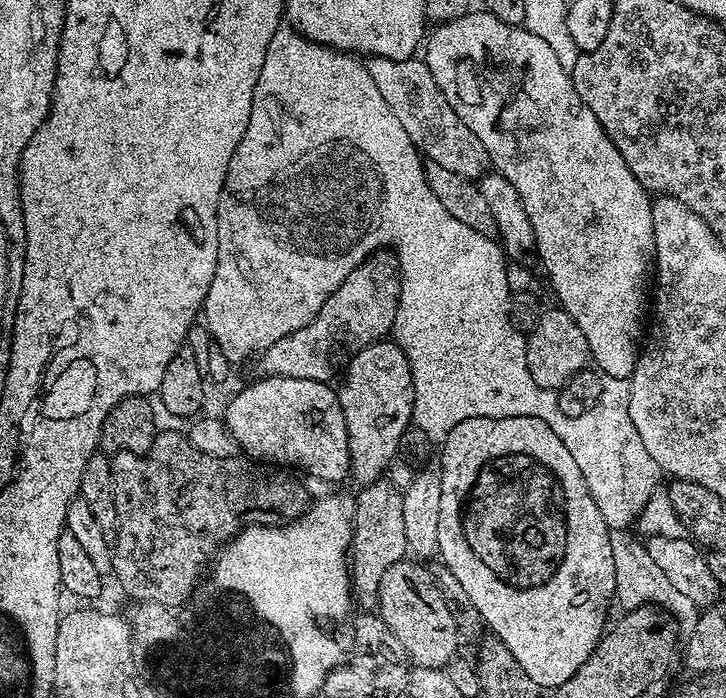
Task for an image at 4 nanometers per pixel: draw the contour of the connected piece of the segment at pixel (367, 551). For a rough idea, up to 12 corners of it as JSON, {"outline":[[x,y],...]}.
{"outline":[[387,478],[355,493],[355,603],[372,610],[382,574],[409,555],[404,493]]}

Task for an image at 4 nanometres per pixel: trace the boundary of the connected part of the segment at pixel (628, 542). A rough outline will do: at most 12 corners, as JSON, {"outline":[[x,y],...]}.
{"outline":[[622,532],[613,537],[621,609],[654,605],[689,632],[700,609]]}

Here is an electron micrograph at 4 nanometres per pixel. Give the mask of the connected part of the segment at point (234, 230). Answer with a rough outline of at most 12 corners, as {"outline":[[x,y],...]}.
{"outline":[[282,26],[216,203],[230,364],[385,246],[411,423],[542,418],[612,530],[661,470],[628,380],[566,418],[506,257],[367,63]]}

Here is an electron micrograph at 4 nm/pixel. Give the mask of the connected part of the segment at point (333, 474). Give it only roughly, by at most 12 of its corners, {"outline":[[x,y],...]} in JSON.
{"outline":[[281,376],[222,413],[241,453],[331,482],[351,454],[337,389]]}

